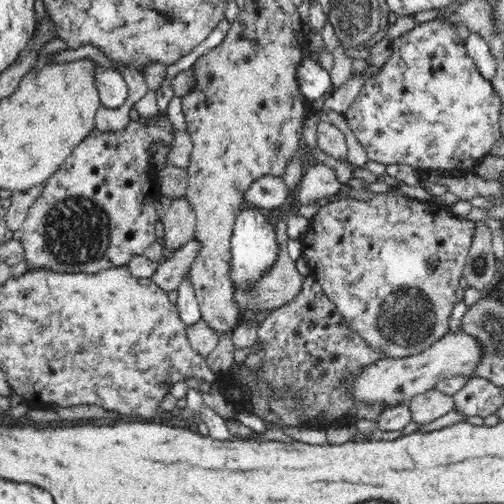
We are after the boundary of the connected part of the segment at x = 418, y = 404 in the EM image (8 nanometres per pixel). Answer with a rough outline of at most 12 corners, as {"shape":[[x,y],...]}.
{"shape":[[437,388],[413,396],[412,420],[423,425],[455,410]]}

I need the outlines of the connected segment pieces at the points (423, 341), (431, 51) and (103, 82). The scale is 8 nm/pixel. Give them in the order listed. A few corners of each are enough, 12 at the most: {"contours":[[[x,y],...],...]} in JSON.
{"contours":[[[344,198],[301,249],[374,351],[450,332],[474,223]],[[455,26],[393,42],[344,114],[381,165],[471,172],[502,103]],[[94,64],[100,104],[120,108],[128,87],[120,70]]]}

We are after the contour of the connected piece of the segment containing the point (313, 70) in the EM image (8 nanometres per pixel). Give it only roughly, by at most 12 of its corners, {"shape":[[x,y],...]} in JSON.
{"shape":[[306,55],[299,91],[314,104],[330,92],[329,73]]}

